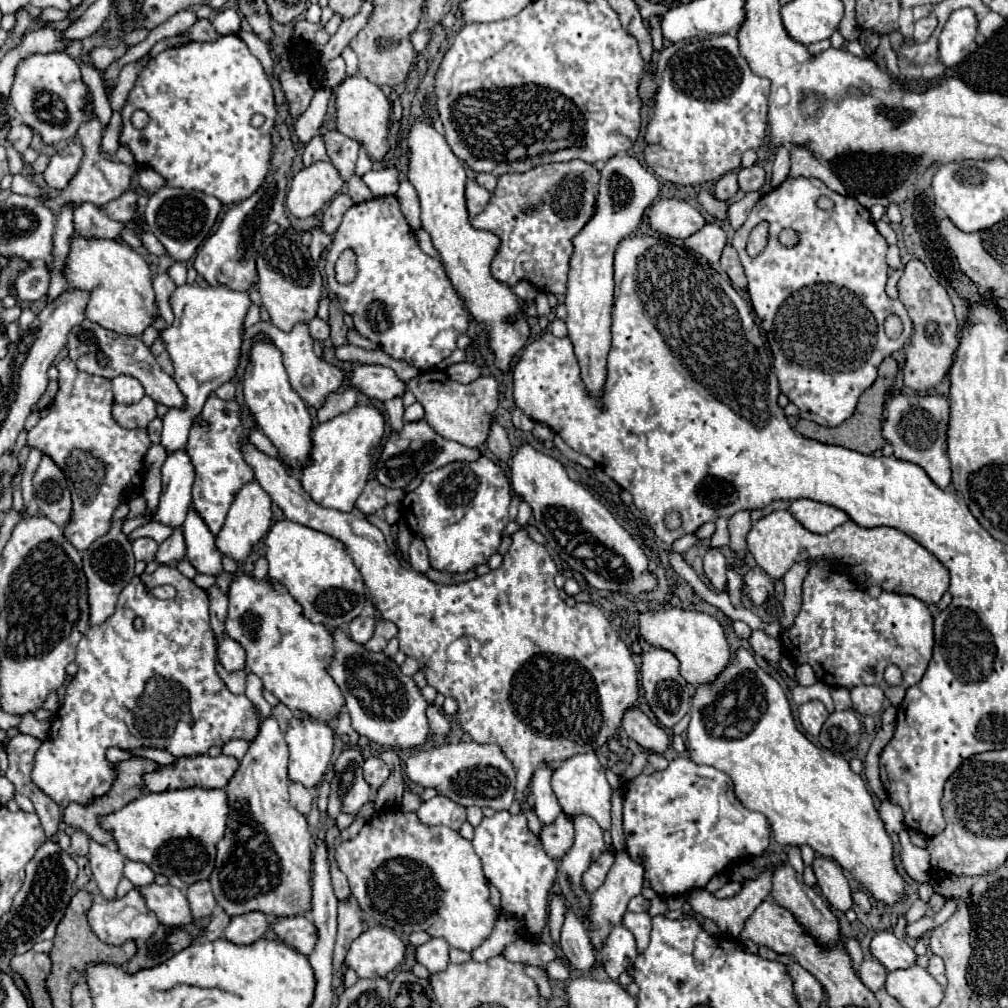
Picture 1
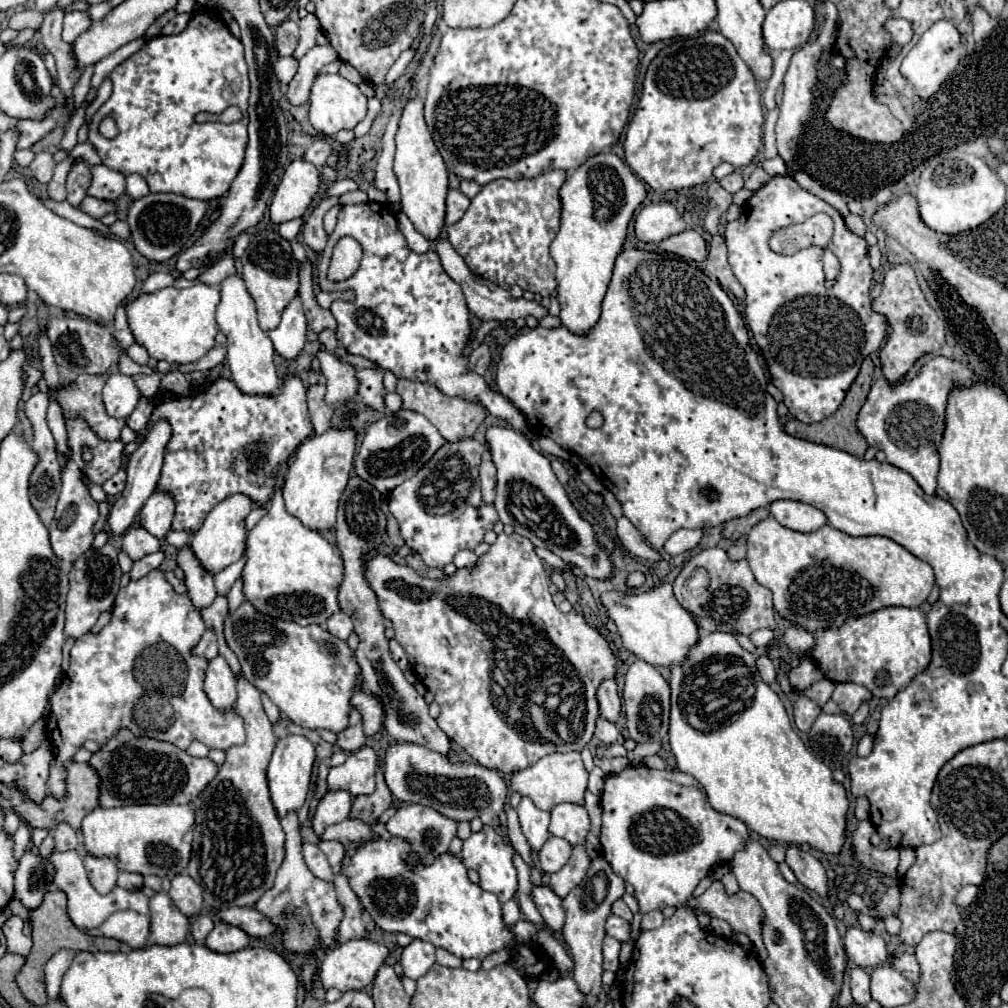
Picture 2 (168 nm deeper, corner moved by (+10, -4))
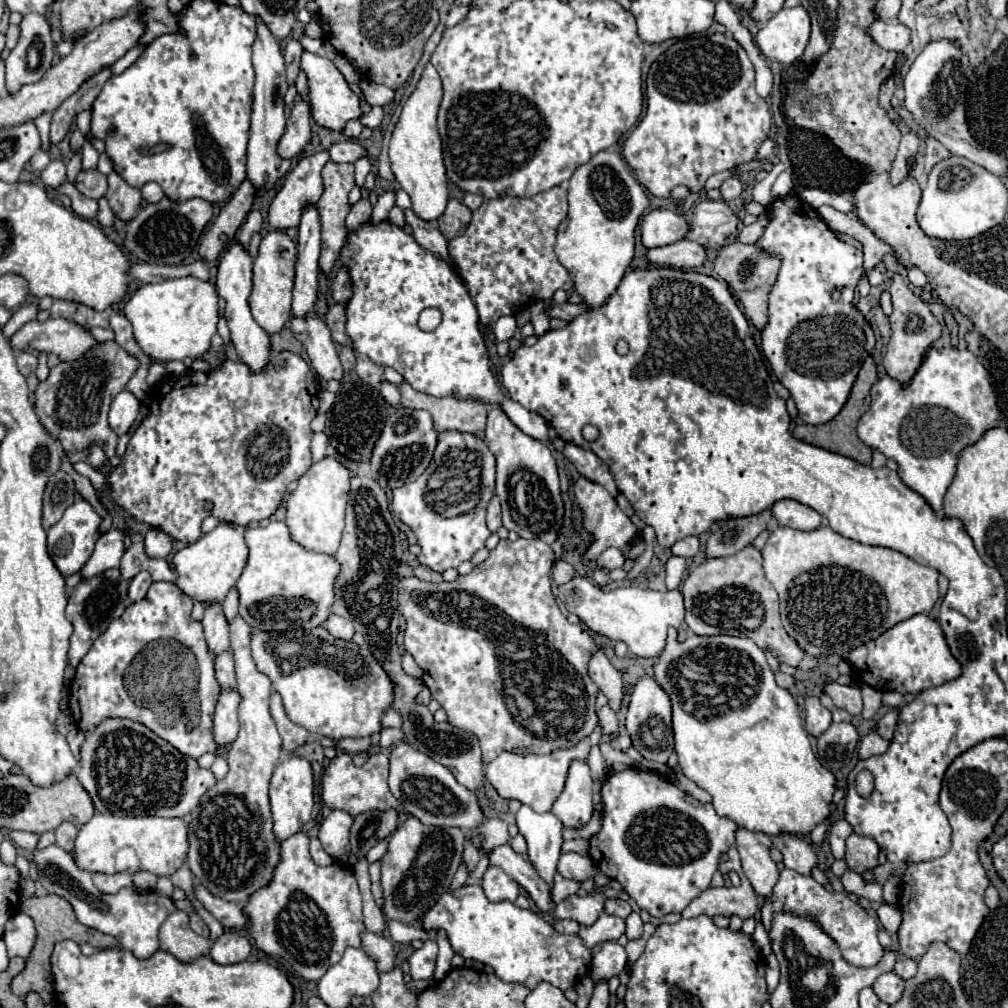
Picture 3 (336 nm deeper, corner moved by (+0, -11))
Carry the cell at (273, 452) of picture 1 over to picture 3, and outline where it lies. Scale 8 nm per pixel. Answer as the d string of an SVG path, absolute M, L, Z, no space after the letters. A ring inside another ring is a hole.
M268 522L246 530L246 544L250 548L248 564L236 584L240 592L240 616L254 630L312 630L322 626L330 616L334 604L334 580L340 564L334 556L310 552L294 544L284 522ZM296 600L296 602L282 602Z

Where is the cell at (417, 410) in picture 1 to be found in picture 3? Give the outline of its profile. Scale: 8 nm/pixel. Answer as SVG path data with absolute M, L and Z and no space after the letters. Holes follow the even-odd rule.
M382 382L378 390L380 390L380 394L384 396L384 400L386 400L390 406L398 406L398 404L400 404L400 390L398 390L398 386L394 386L394 384L390 384L390 382Z

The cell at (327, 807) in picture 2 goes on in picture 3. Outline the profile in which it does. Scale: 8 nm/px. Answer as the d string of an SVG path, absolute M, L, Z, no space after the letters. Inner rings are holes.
M332 810L322 826L320 826L320 842L324 846L324 850L332 856L332 858L340 858L342 854L346 854L348 848L348 836L350 836L350 828L352 828L354 818L346 812L346 810Z

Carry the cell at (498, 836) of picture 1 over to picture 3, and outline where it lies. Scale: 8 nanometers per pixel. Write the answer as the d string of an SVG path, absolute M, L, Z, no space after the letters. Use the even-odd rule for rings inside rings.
M490 866L488 872L484 874L482 888L484 888L488 900L492 900L492 902L498 902L498 900L516 902L516 898L520 896L518 882L512 880L510 876L506 876L506 872L502 872L502 868L494 868L494 866Z

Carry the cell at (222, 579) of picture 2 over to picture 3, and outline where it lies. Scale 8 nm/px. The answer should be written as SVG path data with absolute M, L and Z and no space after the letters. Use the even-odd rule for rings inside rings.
M232 588L232 590L228 592L228 596L224 598L224 602L222 602L222 608L224 608L224 614L226 614L226 620L228 620L228 622L234 620L234 616L238 614L238 606L240 606L238 590Z

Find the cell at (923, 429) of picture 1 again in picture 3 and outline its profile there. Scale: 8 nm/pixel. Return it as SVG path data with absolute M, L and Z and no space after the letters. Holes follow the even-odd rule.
M930 348L916 376L906 386L898 384L890 376L884 376L872 386L870 396L870 410L858 422L858 438L872 450L882 452L886 458L894 458L898 462L898 476L902 482L922 494L936 514L942 514L942 500L954 478L960 450L974 444L988 428L996 426L1000 418L988 370L968 350Z

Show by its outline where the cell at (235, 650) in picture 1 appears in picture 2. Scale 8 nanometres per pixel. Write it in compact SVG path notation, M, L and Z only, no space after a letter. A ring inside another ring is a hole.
M218 655L208 663L206 671L206 683L204 683L206 695L212 701L212 705L220 711L226 713L234 701L236 701L236 679L234 673L230 671L226 659Z

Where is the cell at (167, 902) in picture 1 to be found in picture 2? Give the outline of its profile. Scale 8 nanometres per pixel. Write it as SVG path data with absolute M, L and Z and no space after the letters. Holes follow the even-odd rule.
M160 891L150 899L150 943L156 945L178 945L182 941L186 941L190 929L190 921L184 913L180 913L180 909L176 909L176 905L172 905L172 899Z

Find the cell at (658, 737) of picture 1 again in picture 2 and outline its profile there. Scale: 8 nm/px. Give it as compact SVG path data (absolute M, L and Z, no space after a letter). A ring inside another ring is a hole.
M604 679L598 685L596 699L598 699L598 705L600 705L600 715L606 717L608 721L616 723L616 719L622 711L622 701L620 701L618 691L616 691L616 681L614 679Z

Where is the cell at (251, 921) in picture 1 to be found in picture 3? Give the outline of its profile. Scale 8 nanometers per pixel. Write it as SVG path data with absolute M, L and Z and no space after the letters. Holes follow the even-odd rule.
M224 932L218 940L214 940L210 948L210 956L218 964L236 964L250 956L252 944L248 938L244 938L240 932Z

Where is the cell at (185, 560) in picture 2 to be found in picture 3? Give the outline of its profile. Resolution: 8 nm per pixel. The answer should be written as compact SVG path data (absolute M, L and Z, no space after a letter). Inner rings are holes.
M220 602L204 604L202 626L204 626L204 636L206 636L206 642L208 642L208 650L212 654L220 654L220 652L230 648L228 622L222 616L222 604Z

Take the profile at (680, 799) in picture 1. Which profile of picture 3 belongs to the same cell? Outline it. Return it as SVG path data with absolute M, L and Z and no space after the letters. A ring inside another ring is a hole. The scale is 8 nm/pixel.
M630 768L610 774L602 786L602 804L604 822L600 832L590 840L590 858L606 876L622 884L640 910L646 910L656 918L682 912L690 900L698 898L706 888L710 888L710 880L720 866L720 856L736 846L734 832L738 826L732 820L720 818L712 804L696 802L688 792L654 772Z

